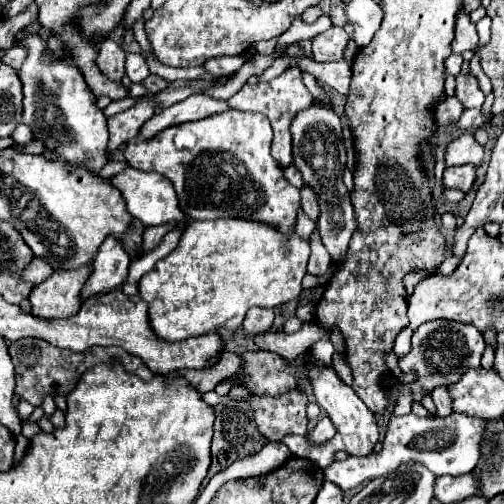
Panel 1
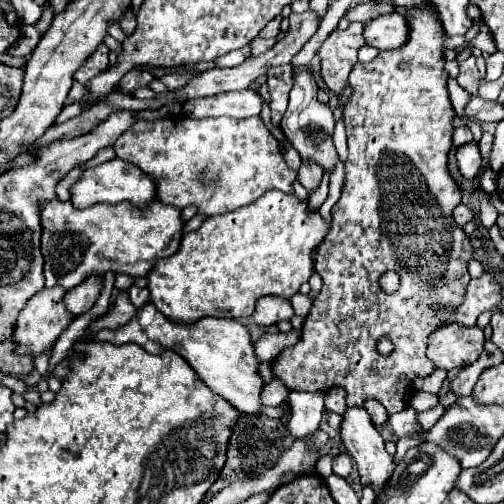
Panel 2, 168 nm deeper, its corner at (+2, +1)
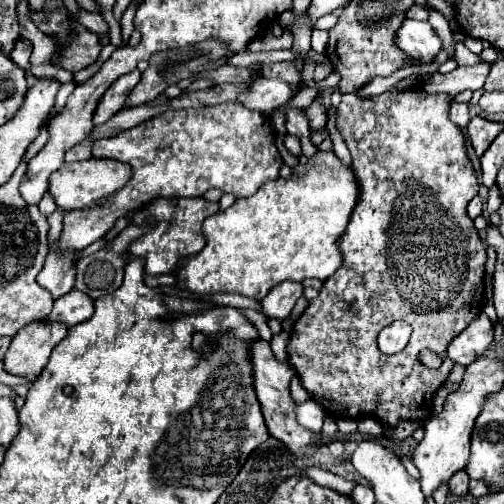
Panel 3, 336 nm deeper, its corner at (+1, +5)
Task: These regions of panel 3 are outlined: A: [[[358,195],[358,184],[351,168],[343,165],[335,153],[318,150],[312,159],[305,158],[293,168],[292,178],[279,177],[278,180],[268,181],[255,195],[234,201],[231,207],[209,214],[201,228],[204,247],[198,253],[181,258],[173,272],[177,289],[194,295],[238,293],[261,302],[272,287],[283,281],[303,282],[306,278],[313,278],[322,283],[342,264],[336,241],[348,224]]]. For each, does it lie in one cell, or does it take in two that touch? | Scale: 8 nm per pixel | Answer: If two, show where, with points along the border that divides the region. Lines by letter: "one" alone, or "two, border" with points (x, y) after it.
A: one

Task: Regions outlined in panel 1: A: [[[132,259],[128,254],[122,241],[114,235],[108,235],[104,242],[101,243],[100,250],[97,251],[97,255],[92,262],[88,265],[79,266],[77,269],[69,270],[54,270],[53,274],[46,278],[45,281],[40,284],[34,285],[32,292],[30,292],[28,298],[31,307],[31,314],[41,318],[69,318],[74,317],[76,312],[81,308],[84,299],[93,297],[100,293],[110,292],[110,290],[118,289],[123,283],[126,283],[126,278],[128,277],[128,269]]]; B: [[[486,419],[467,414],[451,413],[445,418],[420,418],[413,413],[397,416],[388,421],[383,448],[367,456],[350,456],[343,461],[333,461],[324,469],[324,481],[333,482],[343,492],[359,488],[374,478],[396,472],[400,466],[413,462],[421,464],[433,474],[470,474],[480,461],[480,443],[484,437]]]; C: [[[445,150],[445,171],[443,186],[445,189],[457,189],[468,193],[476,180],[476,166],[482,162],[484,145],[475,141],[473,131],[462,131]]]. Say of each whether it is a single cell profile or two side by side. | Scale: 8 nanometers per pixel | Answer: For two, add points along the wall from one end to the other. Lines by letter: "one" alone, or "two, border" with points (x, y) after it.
A: two, border (91, 262), (90, 273), (81, 290), (81, 295), (84, 298)
B: one
C: two, border (475, 166), (471, 163), (464, 163), (446, 167)

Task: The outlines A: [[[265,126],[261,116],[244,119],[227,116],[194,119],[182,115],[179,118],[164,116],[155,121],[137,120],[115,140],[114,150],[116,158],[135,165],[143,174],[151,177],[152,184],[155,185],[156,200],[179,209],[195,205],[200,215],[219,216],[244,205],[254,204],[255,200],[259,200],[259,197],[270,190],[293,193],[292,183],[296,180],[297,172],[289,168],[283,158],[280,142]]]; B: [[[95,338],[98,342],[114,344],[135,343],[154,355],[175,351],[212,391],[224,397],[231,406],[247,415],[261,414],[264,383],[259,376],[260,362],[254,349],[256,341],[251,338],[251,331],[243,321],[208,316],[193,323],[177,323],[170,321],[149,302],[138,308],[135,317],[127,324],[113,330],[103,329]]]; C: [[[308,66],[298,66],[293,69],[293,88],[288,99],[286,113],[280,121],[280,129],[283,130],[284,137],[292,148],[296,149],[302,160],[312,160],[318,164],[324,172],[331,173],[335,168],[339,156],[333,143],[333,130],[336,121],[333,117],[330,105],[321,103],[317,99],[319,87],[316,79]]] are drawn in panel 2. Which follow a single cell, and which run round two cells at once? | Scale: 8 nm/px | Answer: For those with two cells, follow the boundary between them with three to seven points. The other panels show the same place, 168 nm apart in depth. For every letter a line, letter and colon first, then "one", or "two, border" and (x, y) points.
A: one
B: one
C: one

